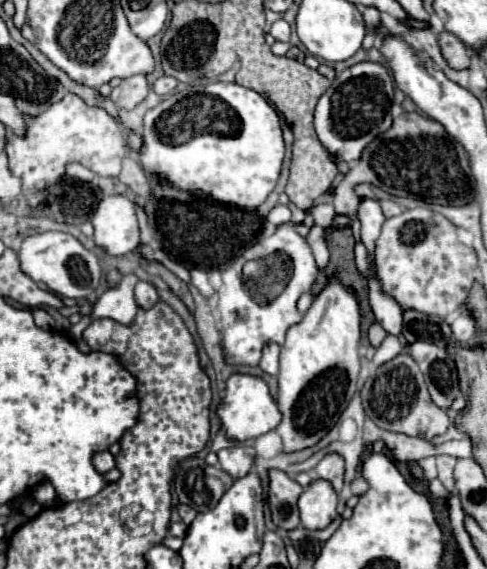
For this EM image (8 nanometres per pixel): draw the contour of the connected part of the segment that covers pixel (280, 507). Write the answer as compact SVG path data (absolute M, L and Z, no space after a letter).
M279 469L269 471L269 509L279 529L295 529L299 525L297 499L303 487Z

